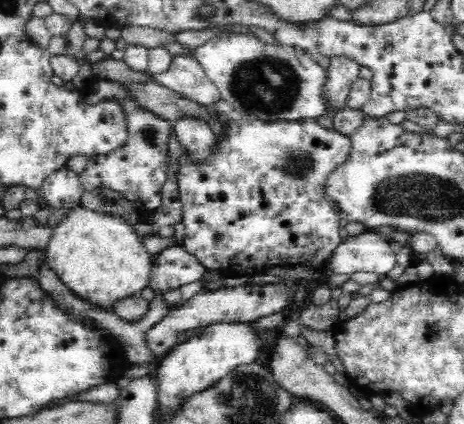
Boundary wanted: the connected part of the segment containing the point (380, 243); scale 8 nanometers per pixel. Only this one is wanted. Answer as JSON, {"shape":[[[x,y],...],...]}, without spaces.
{"shape":[[[366,230],[342,241],[331,254],[328,267],[338,275],[350,276],[358,271],[386,275],[397,265],[396,254],[390,249],[390,239]]]}

